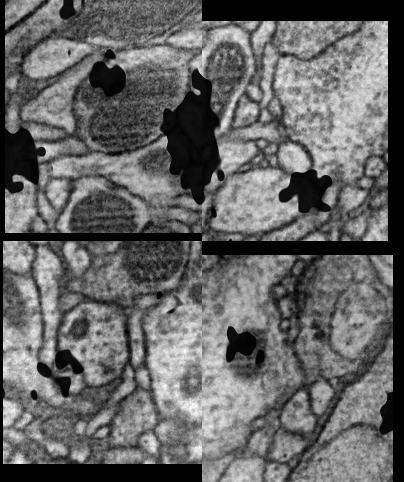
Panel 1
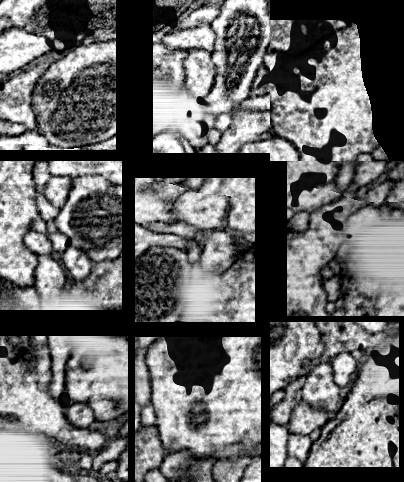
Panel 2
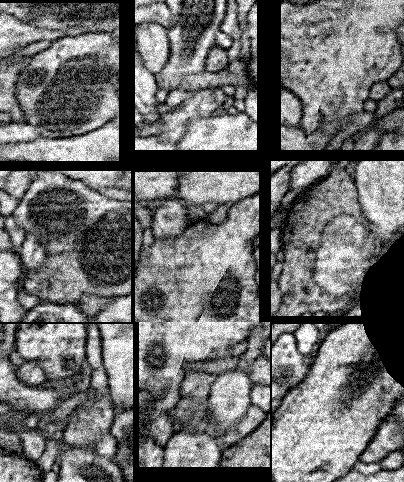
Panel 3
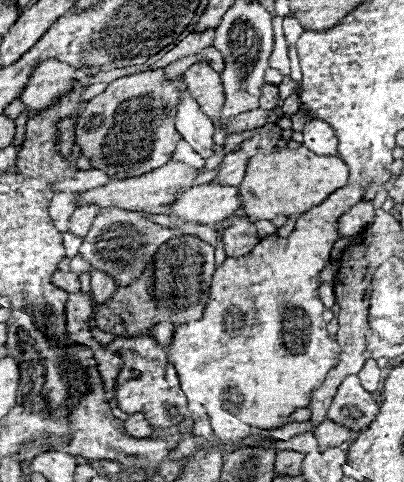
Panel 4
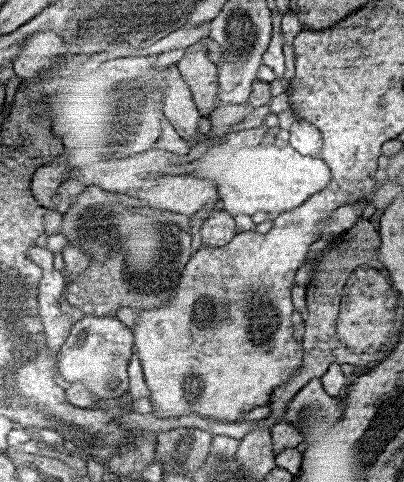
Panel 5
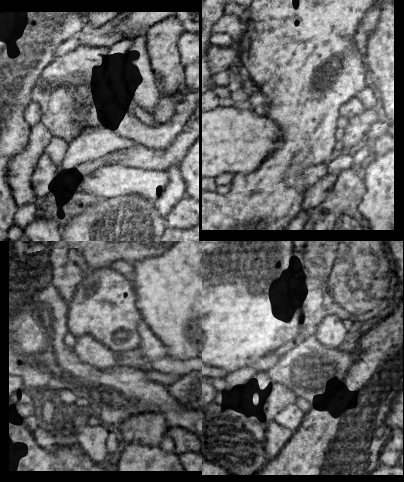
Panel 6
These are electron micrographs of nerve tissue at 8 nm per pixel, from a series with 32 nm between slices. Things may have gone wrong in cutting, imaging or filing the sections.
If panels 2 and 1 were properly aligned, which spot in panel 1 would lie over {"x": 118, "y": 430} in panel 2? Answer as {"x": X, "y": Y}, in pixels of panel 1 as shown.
{"x": 111, "y": 395}

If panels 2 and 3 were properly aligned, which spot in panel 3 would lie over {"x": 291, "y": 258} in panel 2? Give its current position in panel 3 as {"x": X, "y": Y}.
{"x": 210, "y": 251}

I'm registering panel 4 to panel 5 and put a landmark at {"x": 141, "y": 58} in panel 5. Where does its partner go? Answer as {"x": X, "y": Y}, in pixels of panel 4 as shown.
{"x": 147, "y": 74}

